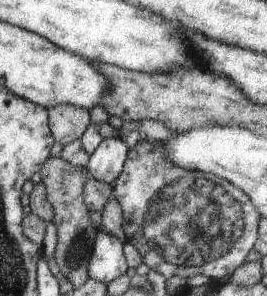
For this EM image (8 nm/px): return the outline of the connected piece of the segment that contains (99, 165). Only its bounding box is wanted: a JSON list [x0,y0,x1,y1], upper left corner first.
[85,138,128,185]

